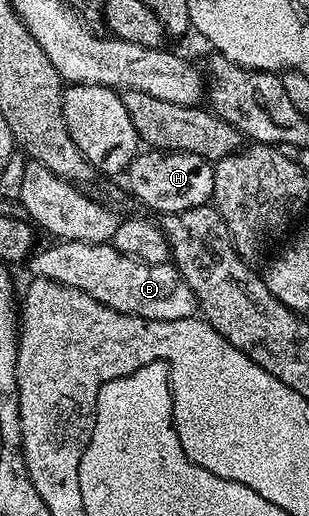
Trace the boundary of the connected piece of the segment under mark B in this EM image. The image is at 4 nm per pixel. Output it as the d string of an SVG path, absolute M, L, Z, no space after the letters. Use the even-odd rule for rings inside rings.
M59 241L51 244L55 245L40 253L35 251L30 254L29 266L31 265L35 277L44 277L79 289L102 305L107 305L118 313L126 313L128 317L144 317L146 321L172 321L196 316L197 302L193 291L174 264L147 264L146 267L141 267L141 260L131 263L131 258L123 259L123 253L117 255L117 248L111 243L98 245L84 241ZM115 257L131 265L129 273L125 273L125 281L123 273L119 273L119 283L115 283Z

